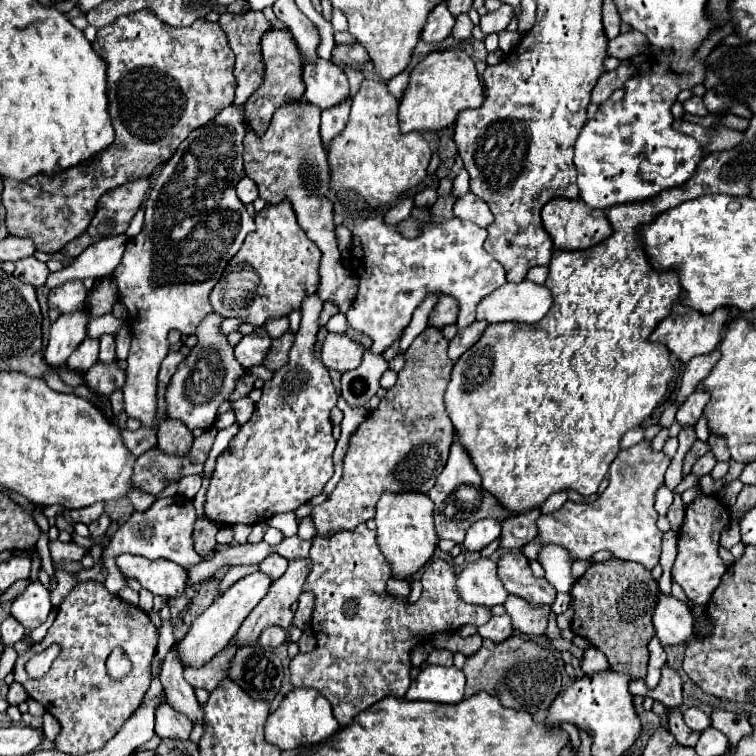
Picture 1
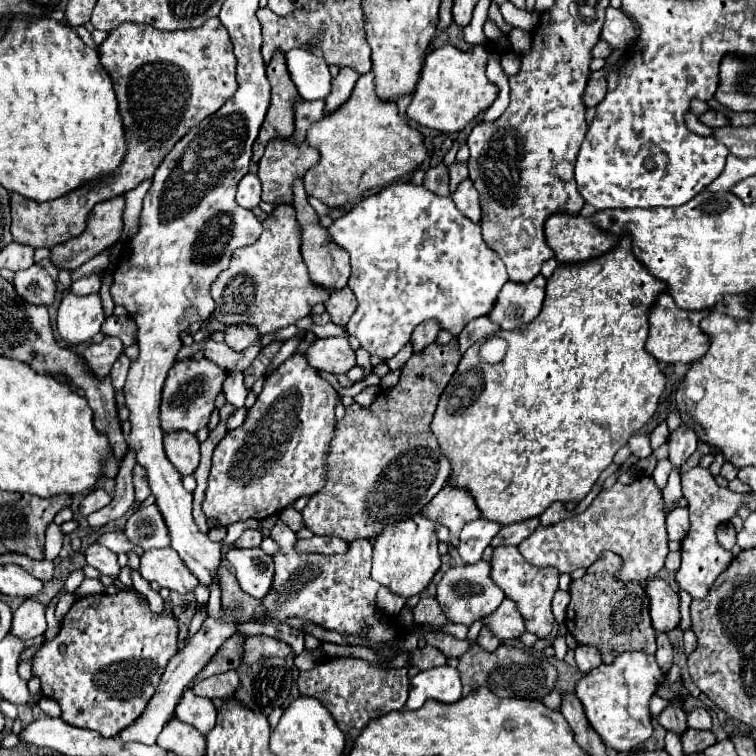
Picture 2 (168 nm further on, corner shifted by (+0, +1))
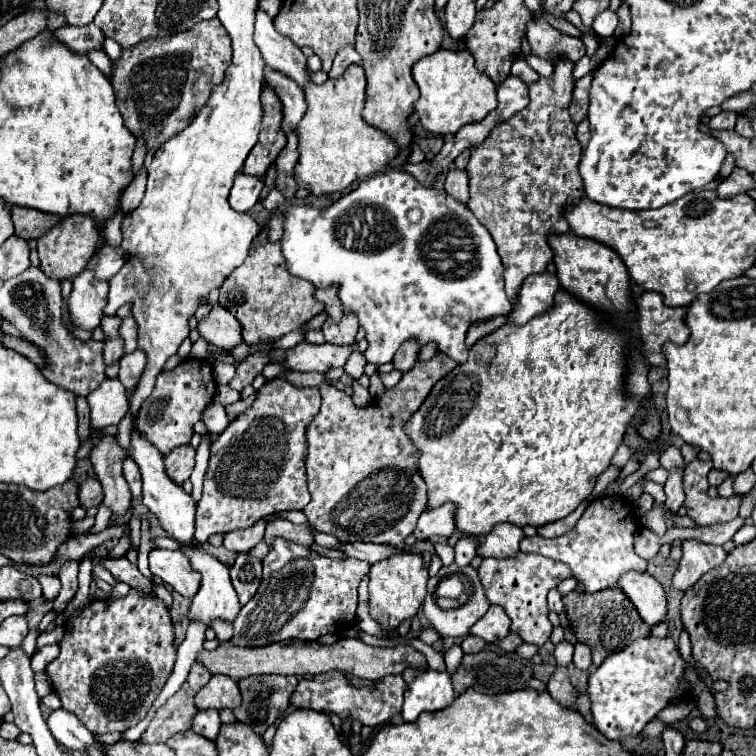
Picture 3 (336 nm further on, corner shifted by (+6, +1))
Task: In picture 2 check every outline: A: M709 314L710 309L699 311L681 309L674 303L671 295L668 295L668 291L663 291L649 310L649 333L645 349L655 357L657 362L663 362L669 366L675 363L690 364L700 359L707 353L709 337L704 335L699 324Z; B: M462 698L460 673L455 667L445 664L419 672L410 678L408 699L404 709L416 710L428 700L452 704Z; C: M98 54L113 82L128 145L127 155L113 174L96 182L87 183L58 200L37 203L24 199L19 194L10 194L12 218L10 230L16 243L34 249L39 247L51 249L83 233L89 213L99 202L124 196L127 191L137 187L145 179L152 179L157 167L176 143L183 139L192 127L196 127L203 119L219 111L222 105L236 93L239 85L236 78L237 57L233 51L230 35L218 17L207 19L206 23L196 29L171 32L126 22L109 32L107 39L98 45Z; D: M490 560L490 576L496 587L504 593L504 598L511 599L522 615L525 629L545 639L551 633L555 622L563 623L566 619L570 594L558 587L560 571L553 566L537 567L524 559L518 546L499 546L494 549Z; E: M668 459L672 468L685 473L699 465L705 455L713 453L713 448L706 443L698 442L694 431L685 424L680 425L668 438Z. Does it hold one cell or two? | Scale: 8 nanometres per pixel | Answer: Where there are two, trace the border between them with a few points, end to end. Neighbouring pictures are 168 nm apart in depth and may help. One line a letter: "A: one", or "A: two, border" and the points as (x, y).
A: one
B: one
C: one
D: two, border (558, 587), (551, 599), (551, 612), (556, 621)
E: two, border (697, 441), (694, 450), (681, 466), (681, 471)

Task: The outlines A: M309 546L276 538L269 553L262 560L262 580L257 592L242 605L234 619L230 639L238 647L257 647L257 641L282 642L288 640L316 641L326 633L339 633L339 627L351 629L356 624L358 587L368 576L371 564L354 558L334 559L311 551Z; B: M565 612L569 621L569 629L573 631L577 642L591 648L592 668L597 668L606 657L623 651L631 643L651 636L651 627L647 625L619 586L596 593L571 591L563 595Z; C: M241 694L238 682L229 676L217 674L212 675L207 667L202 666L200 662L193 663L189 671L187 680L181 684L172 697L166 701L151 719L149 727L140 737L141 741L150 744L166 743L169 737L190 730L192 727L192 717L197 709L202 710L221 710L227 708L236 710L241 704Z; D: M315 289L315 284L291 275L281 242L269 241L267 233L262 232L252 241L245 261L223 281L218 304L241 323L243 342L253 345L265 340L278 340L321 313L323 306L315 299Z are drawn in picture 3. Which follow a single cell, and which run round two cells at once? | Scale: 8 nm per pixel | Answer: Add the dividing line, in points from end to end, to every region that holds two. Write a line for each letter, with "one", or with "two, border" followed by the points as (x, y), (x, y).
A: one
B: one
C: two, border (212, 675), (193, 697), (194, 705), (197, 708)
D: one

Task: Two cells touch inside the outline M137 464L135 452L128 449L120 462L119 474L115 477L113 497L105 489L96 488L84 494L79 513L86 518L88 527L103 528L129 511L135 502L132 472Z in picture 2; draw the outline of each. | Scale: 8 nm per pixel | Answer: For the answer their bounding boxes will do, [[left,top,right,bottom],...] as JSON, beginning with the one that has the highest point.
[[87,449,136,528],[79,488,112,518]]

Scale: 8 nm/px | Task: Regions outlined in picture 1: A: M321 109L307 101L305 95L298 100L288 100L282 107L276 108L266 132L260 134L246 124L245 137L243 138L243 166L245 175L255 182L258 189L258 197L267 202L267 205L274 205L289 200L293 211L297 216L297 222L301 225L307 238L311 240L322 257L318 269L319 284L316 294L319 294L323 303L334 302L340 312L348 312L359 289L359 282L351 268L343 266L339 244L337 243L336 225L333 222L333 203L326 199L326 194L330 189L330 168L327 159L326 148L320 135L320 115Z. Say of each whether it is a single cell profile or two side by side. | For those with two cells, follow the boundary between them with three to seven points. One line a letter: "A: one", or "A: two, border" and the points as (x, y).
A: one

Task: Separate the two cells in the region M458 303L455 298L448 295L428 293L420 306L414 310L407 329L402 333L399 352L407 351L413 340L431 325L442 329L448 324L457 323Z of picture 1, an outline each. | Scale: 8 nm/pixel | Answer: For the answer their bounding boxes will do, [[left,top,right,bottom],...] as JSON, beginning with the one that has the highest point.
[[399,293,440,353],[428,295,458,329]]

